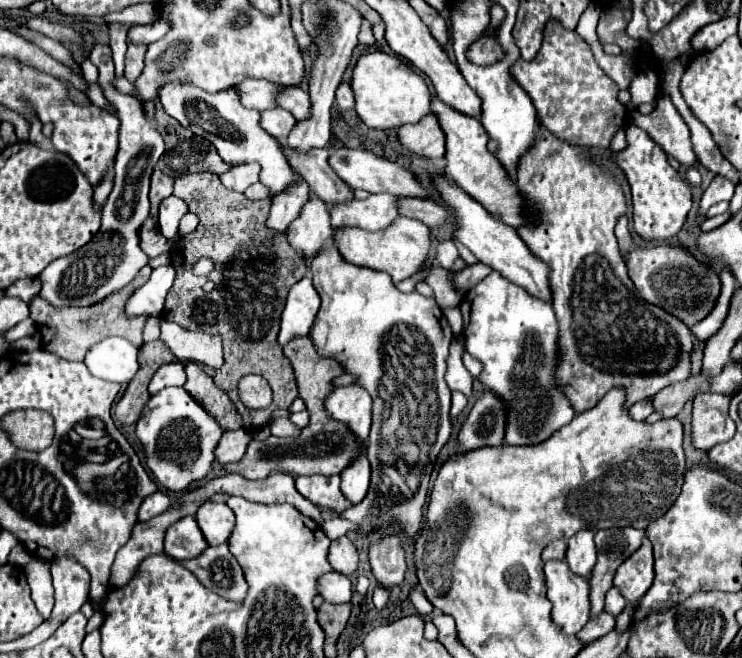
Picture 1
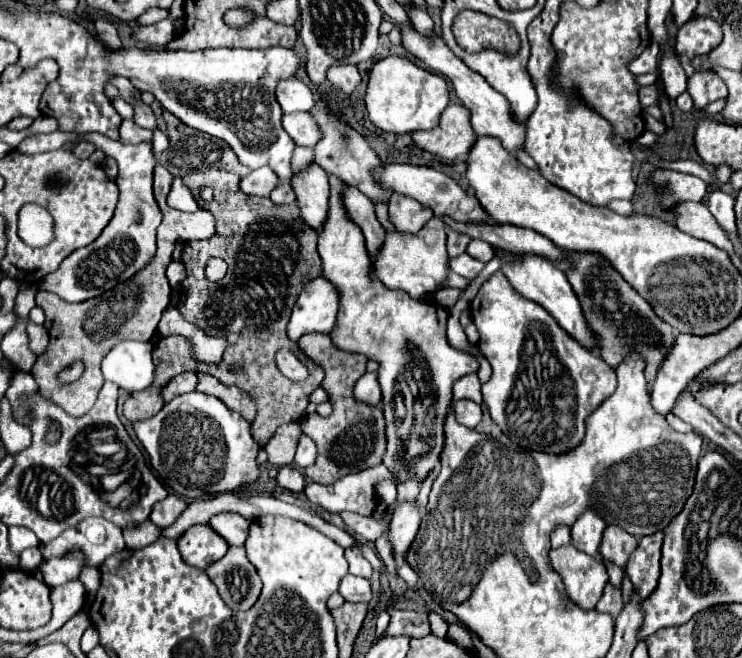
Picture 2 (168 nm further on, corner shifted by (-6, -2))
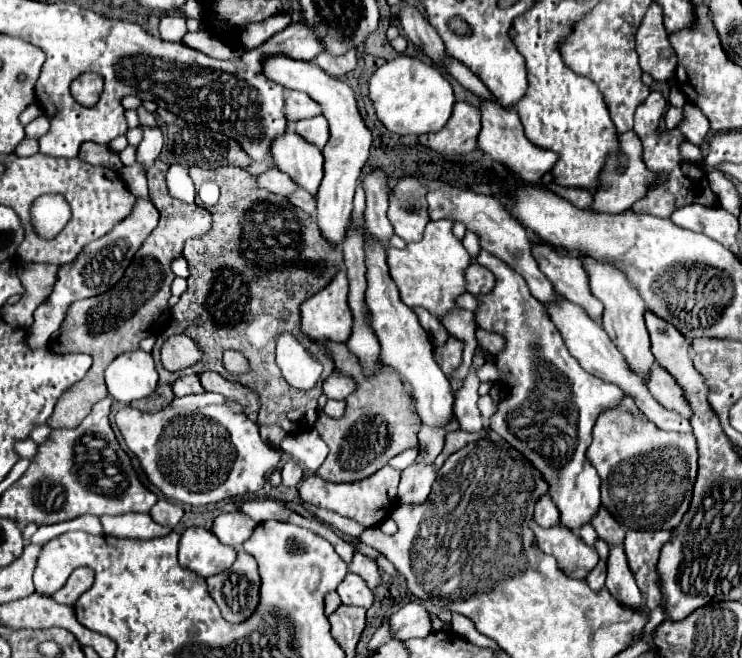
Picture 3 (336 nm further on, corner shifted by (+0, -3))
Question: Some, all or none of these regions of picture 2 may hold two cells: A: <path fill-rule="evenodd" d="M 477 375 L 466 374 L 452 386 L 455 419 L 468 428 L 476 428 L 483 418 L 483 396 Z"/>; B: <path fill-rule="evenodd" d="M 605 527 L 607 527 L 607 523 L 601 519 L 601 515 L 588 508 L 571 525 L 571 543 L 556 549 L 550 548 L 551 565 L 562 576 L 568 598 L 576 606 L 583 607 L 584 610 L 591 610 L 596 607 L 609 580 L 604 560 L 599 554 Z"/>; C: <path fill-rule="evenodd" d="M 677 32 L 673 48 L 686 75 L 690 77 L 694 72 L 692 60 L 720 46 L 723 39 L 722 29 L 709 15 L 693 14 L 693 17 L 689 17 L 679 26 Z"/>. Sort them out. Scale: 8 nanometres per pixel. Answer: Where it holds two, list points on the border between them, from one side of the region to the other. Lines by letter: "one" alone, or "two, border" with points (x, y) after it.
A: two, border (453, 402), (461, 398), (467, 398), (483, 407)
B: two, border (571, 541), (574, 546), (584, 553), (592, 556), (599, 555)
C: one

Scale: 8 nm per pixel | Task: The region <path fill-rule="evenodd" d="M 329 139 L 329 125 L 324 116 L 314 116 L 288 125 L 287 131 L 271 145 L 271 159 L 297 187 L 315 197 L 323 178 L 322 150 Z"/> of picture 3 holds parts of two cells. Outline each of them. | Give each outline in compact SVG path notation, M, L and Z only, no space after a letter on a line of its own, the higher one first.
M314 116L303 120L298 120L291 125L293 130L301 136L303 140L323 150L326 142L329 139L329 125L324 116Z
M288 125L287 131L271 145L271 159L297 187L315 197L323 178L323 155Z

